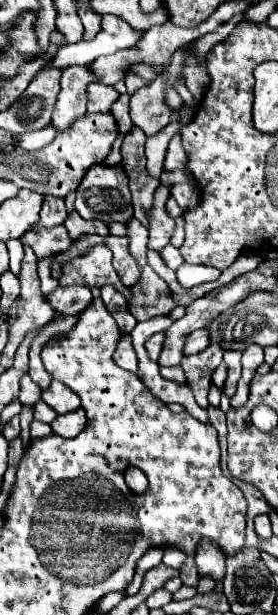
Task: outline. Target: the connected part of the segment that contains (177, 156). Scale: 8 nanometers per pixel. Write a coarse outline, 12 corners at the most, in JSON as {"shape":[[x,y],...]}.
{"shape":[[181,137],[167,149],[165,169],[185,169],[185,151]]}

